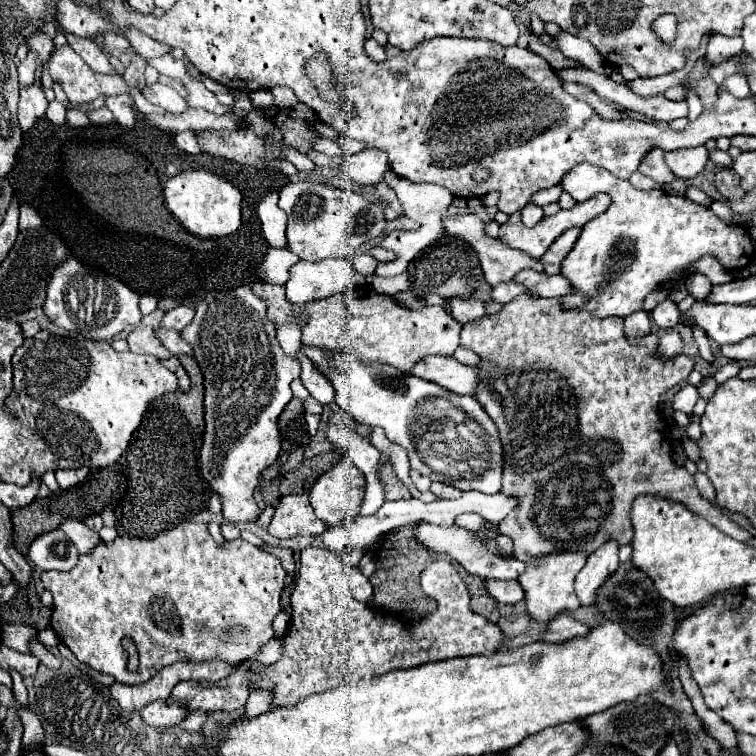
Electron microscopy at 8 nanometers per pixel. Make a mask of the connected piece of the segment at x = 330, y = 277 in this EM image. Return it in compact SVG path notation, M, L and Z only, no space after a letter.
M299 260L289 270L289 280L285 284L287 298L293 304L305 304L317 298L329 298L333 294L349 292L351 286L365 284L365 278L355 272L349 260L321 260L305 262Z

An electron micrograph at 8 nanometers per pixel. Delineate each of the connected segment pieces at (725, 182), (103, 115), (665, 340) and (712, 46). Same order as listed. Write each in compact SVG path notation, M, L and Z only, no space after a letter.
M721 168L715 174L715 188L727 200L737 200L737 198L741 198L745 194L741 190L741 186L739 186L739 176L731 168Z
M103 106L103 108L99 108L99 110L89 110L87 116L89 116L89 120L91 120L93 124L109 124L109 122L115 120L113 114L111 114L111 110L109 110L107 106Z
M663 332L661 340L659 340L659 354L669 358L683 352L683 342L681 342L681 334L679 332Z
M713 34L709 36L709 44L707 44L707 60L711 64L721 64L725 60L729 60L731 56L737 56L743 52L743 40L737 38L727 38L721 34Z

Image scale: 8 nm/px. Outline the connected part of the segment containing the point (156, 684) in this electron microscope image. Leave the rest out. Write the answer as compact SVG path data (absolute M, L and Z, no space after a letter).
M177 662L173 666L167 666L159 670L151 680L139 684L139 686L125 686L115 682L111 686L111 696L119 702L119 706L127 712L139 712L147 704L167 698L177 682L183 680L195 680L195 682L217 682L231 674L235 666L229 664L185 664Z

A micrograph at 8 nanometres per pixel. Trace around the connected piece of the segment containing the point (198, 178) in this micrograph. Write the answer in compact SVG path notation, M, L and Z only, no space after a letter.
M187 170L179 172L165 184L165 200L169 210L179 218L179 222L197 236L231 236L241 226L241 192L231 182L207 170Z

